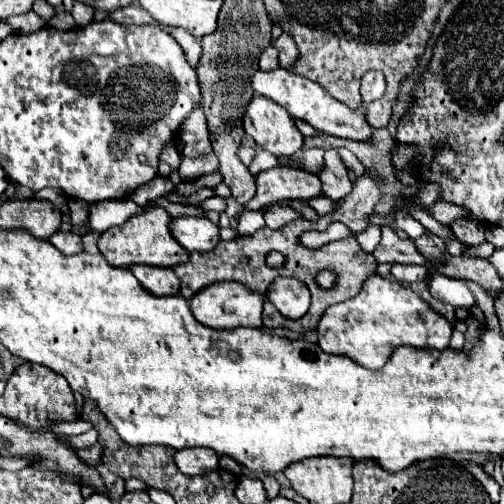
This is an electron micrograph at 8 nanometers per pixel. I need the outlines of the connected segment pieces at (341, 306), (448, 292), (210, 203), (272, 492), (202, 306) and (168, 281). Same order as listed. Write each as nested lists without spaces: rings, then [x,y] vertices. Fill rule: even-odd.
[[[377,273],[365,279],[359,295],[331,305],[323,313],[317,327],[319,347],[325,353],[349,357],[365,369],[381,369],[401,345],[415,349],[447,349],[451,333],[453,325],[435,309],[431,309],[421,297],[417,297],[409,287],[387,281]]]
[[[431,273],[427,277],[427,285],[429,285],[429,293],[443,303],[449,303],[453,307],[465,307],[465,309],[471,309],[475,305],[471,291],[461,279]]]
[[[209,197],[209,199],[205,199],[201,205],[199,205],[203,211],[217,211],[217,213],[221,213],[221,211],[225,211],[225,201],[221,199],[221,197]]]
[[[263,475],[261,481],[265,485],[265,491],[267,491],[267,497],[269,499],[273,499],[273,497],[279,495],[279,483],[277,483],[277,479],[273,475]]]
[[[213,283],[213,287],[205,287],[205,291],[199,291],[191,299],[191,313],[195,315],[195,319],[217,331],[237,327],[261,329],[261,311],[263,299],[247,287],[241,287],[241,283]]]
[[[137,265],[137,267],[131,267],[131,273],[153,295],[169,297],[179,293],[179,279],[173,273],[173,269],[161,269],[161,267],[155,269],[149,265]]]

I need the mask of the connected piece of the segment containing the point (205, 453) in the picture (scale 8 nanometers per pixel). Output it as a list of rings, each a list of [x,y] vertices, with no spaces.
[[[205,447],[181,449],[175,453],[175,465],[185,475],[203,475],[205,471],[219,467],[219,455]]]

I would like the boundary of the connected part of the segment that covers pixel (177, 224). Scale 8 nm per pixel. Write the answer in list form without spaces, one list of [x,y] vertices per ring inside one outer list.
[[[175,217],[169,223],[173,239],[191,251],[211,251],[219,243],[219,227],[205,217]]]

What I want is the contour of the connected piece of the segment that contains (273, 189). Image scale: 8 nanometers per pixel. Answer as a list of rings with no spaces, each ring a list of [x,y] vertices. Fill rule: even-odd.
[[[273,167],[257,173],[257,197],[245,205],[244,211],[259,211],[281,199],[311,199],[321,195],[321,179],[295,167]]]

